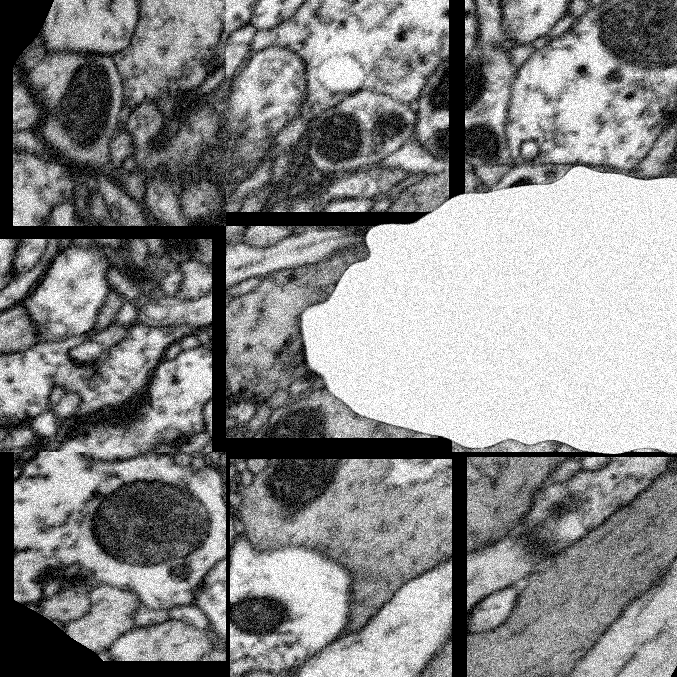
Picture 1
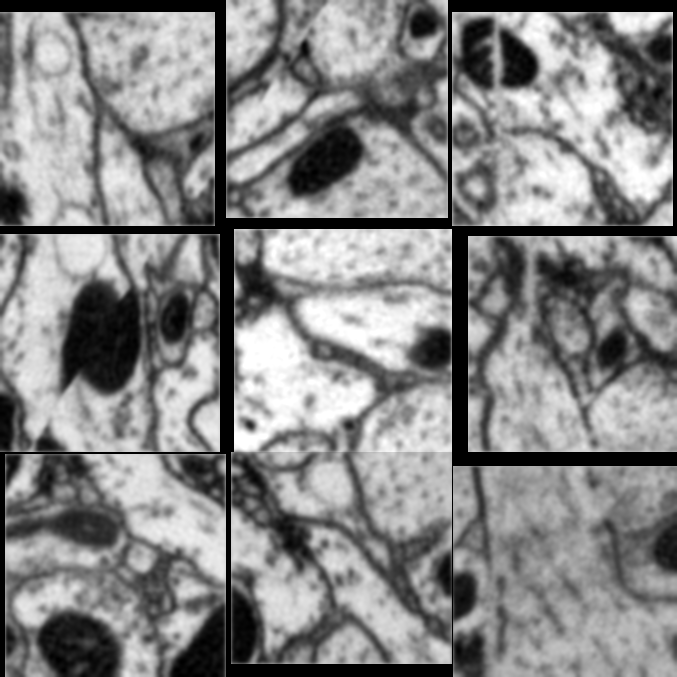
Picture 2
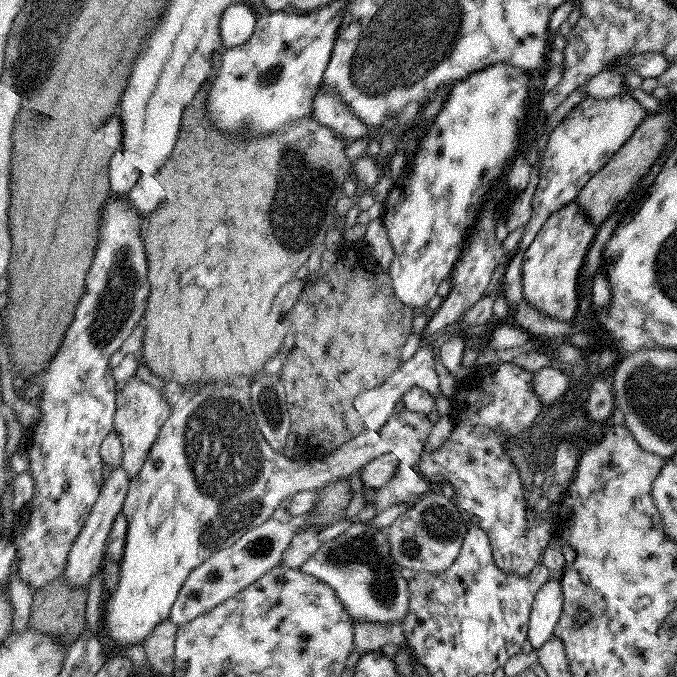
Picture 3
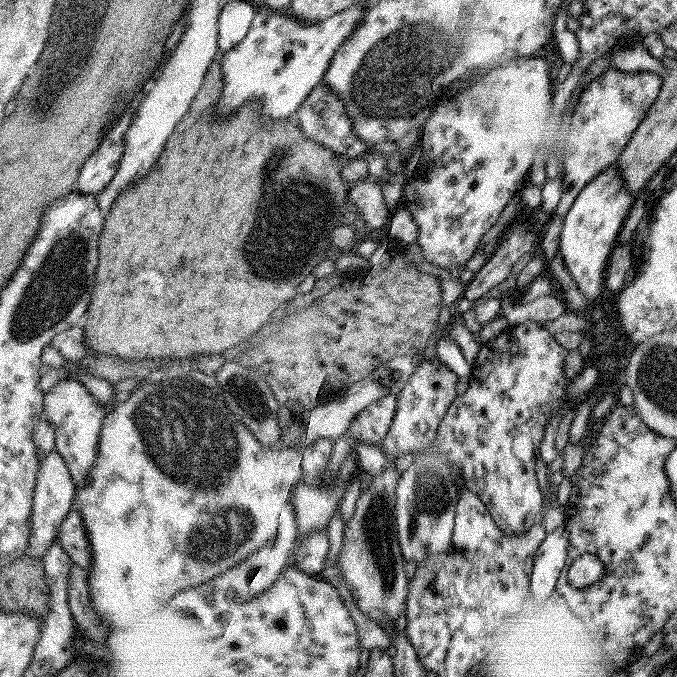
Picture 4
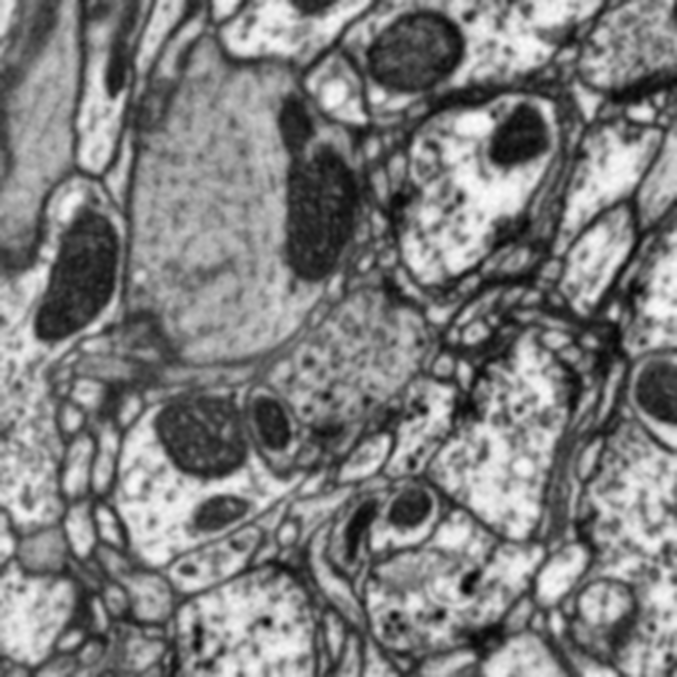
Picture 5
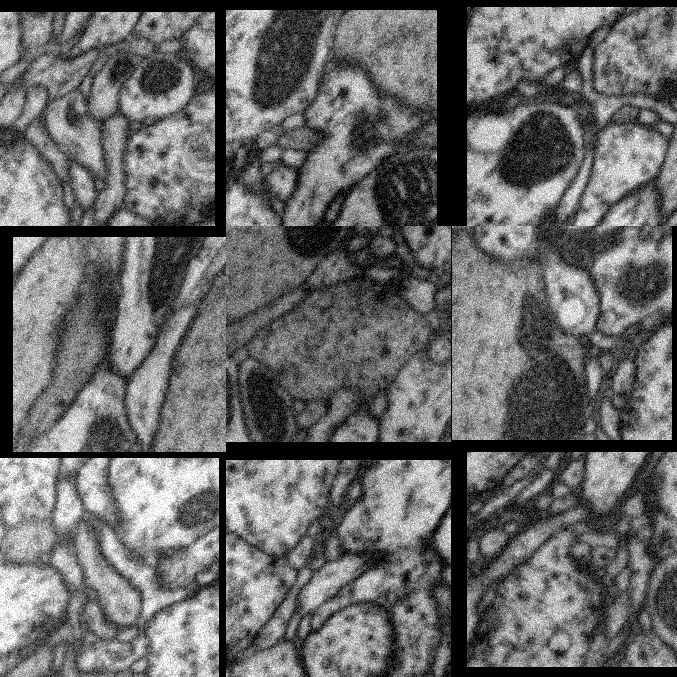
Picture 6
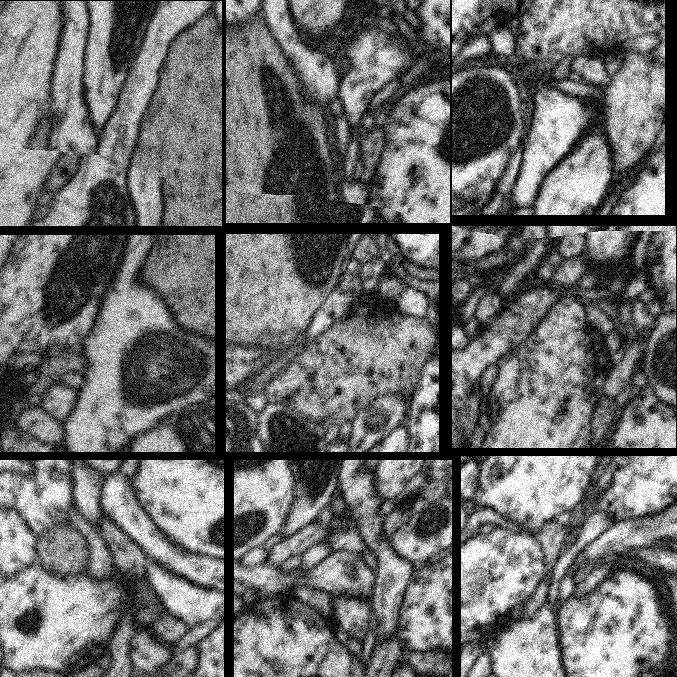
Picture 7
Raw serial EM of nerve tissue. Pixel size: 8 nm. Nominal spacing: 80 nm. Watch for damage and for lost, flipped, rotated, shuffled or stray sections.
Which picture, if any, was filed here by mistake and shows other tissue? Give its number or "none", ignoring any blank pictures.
2

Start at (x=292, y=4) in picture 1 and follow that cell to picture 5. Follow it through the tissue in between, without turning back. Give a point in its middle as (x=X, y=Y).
(x=565, y=567)

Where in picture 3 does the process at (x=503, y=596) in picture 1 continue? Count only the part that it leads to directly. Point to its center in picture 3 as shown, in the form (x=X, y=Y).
(x=126, y=170)

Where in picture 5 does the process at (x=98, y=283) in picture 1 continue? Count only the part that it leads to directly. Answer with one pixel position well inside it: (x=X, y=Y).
(x=591, y=268)

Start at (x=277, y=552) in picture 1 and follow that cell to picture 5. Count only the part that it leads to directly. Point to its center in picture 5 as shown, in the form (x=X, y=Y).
(x=268, y=28)

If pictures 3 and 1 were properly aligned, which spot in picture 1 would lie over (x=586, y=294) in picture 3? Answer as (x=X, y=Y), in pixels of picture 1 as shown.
(x=49, y=260)

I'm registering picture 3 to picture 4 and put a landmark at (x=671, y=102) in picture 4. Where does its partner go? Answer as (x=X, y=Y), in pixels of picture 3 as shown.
(x=649, y=129)

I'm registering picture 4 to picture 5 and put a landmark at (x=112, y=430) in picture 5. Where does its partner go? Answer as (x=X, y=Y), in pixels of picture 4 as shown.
(x=84, y=435)

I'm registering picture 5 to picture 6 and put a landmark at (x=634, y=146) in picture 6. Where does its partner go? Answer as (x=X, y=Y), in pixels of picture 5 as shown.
(x=622, y=141)

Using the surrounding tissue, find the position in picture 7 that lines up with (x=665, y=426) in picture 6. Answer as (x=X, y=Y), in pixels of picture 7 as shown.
(x=408, y=194)

